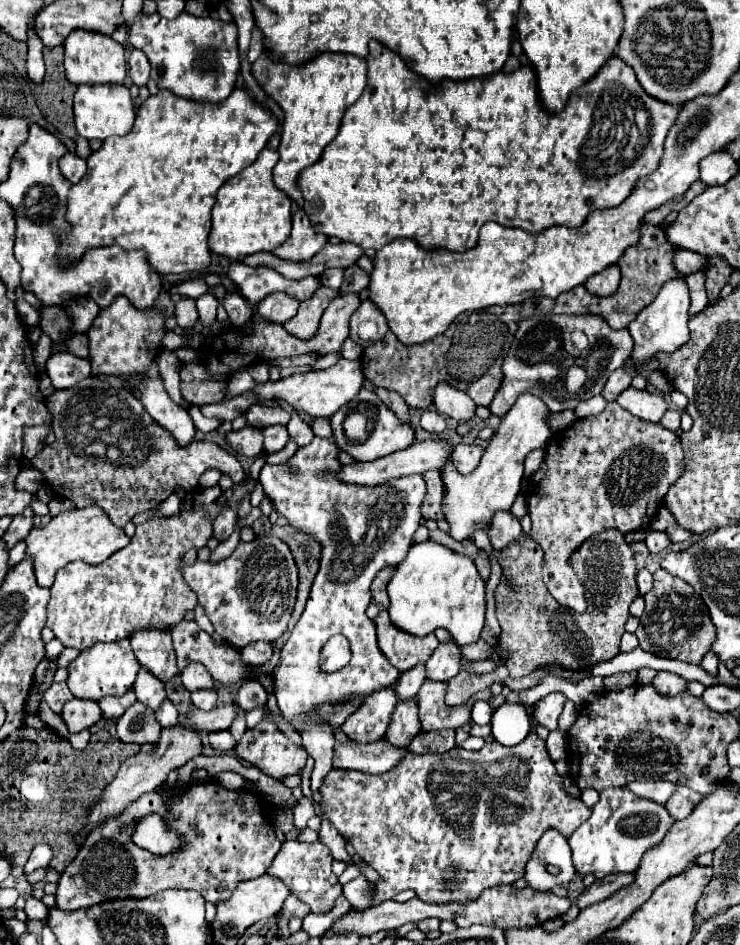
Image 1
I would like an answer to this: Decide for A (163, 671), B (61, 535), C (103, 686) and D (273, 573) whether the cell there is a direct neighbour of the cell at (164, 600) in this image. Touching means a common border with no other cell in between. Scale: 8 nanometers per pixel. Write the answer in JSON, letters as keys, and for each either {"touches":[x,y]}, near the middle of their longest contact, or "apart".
{"A":{"touches":[148,628]},"B":{"touches":[89,562]},"C":{"touches":[104,641]},"D":{"touches":[186,581]}}

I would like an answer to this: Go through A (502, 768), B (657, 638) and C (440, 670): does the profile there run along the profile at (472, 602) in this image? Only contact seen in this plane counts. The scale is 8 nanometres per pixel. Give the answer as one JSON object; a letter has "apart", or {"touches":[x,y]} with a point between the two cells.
{"A":"apart","B":"apart","C":{"touches":[456,641]}}

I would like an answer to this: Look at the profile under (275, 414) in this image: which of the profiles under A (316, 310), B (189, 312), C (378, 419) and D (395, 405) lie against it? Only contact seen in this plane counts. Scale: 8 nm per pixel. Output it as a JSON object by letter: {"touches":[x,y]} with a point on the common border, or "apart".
{"A":"apart","B":"apart","C":"apart","D":"apart"}

